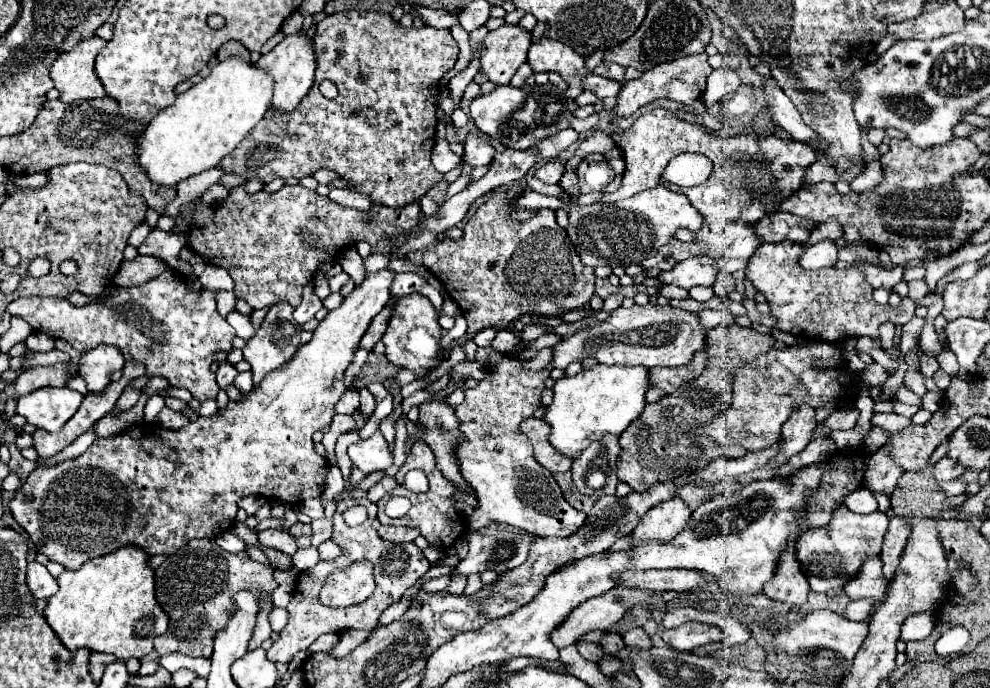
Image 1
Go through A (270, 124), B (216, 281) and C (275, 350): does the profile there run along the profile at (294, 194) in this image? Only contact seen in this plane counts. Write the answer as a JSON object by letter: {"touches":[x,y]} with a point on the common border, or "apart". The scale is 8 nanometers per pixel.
{"A":{"touches":[402,205]},"B":{"touches":[227,273]},"C":{"touches":[285,301]}}

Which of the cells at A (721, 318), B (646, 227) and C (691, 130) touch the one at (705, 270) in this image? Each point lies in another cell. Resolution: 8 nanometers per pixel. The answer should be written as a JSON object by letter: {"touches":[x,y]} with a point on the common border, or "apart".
{"A":"apart","B":"apart","C":{"touches":[687,258]}}

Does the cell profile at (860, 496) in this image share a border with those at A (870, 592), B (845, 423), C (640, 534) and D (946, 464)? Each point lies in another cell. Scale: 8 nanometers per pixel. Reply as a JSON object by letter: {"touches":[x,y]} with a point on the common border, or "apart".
{"A":"apart","B":"apart","C":"apart","D":"apart"}

